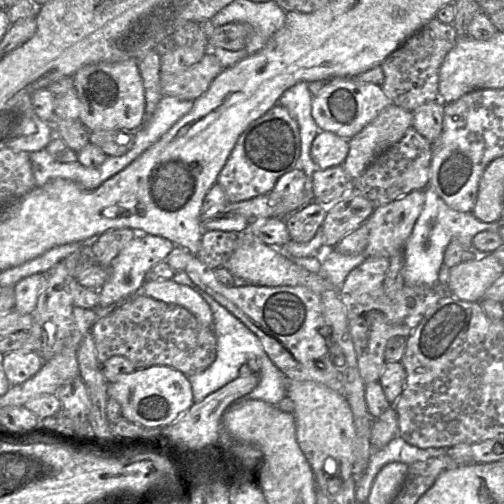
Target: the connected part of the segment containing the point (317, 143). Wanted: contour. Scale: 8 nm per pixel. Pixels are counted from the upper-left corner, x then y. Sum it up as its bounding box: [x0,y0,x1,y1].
[310,130,349,169]

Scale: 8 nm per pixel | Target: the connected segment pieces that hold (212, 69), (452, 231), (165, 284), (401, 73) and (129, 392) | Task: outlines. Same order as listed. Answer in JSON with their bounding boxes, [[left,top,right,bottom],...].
[[161,51,223,101],[403,185,502,287],[142,278,213,326],[380,18,457,112],[108,364,193,426]]

